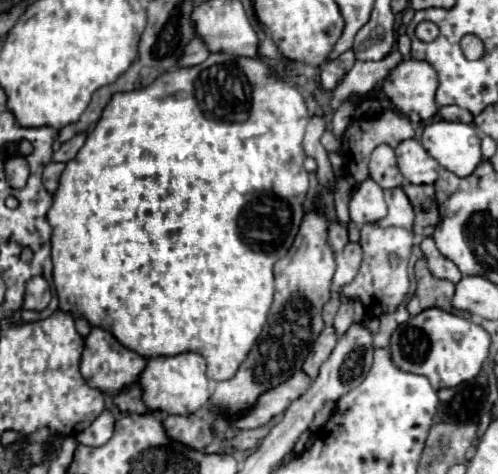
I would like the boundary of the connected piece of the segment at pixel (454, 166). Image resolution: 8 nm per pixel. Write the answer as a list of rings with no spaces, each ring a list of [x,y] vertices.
[[[430,122],[422,134],[422,146],[438,164],[456,176],[468,176],[482,162],[480,134],[464,122]]]

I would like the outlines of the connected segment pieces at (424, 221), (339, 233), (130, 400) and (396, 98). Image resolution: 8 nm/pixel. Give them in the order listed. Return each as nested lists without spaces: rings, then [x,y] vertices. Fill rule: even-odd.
[[[404,184],[404,192],[410,198],[414,212],[416,212],[416,220],[414,220],[414,234],[426,238],[432,236],[436,224],[440,222],[440,214],[438,214],[438,204],[434,198],[434,186],[430,184]]]
[[[338,220],[330,222],[330,246],[334,252],[340,252],[348,244],[348,232],[344,226],[340,226]]]
[[[130,384],[124,390],[120,390],[114,396],[114,404],[124,414],[144,414],[144,412],[148,412],[148,408],[142,402],[142,392],[140,392],[140,388],[136,384]]]
[[[414,58],[398,62],[390,70],[388,78],[384,78],[384,82],[382,82],[382,92],[412,122],[422,122],[422,120],[430,120],[430,118],[436,116],[436,110],[438,110],[438,104],[436,104],[436,98],[434,98],[436,96],[436,88],[438,88],[436,70],[428,62],[414,60]]]

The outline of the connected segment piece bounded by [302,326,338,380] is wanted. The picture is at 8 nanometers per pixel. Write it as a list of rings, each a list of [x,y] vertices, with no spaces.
[[[328,326],[328,328],[324,328],[322,330],[322,334],[318,336],[318,340],[314,342],[314,346],[312,346],[312,352],[308,354],[308,358],[306,358],[306,362],[304,362],[304,366],[302,366],[302,372],[306,372],[312,380],[318,376],[318,368],[320,368],[320,364],[330,356],[330,352],[334,350],[334,346],[336,346],[336,334],[334,334],[334,328],[332,326]]]

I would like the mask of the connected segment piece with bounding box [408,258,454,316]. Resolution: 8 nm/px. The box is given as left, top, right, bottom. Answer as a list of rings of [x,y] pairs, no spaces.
[[[420,258],[414,266],[414,274],[418,280],[418,288],[416,294],[412,296],[412,300],[408,302],[408,312],[412,316],[420,314],[426,308],[432,306],[452,306],[452,294],[454,294],[454,284],[448,280],[440,280],[434,278],[426,266],[426,260]]]

